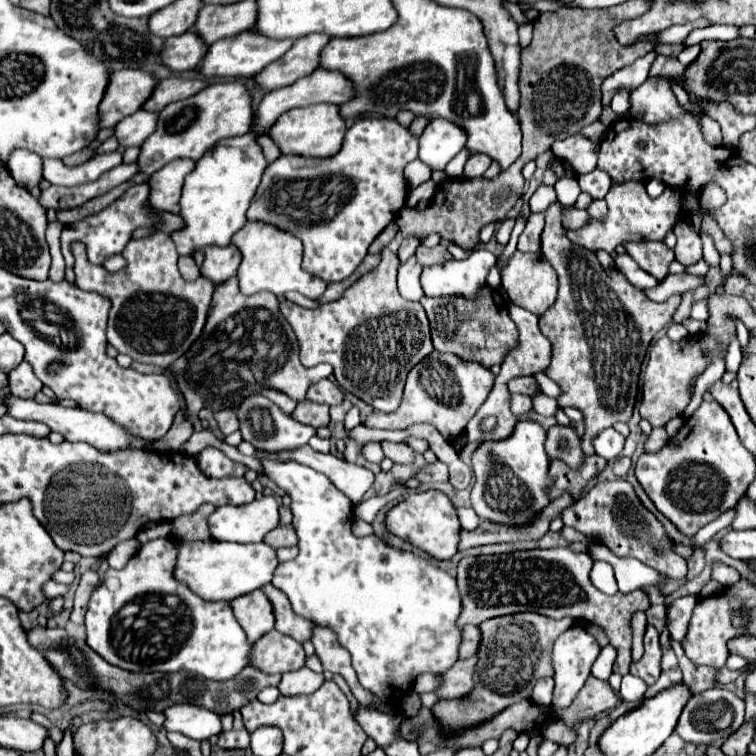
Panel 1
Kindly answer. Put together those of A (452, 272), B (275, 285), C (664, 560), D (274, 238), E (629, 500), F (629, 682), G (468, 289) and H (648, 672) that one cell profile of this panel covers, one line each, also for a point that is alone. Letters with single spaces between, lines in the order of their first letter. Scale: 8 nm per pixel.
A G
B D
C E
F
H

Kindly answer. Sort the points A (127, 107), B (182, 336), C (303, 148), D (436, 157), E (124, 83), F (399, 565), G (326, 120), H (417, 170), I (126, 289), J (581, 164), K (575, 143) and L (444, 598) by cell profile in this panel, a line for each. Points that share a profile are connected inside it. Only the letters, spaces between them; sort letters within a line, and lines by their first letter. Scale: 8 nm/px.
A E
B I
C G
D
F L
H
J K

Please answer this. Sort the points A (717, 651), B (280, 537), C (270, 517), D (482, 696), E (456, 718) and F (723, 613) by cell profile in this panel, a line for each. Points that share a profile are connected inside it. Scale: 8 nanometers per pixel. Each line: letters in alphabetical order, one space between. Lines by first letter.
A F
B
C
D E

